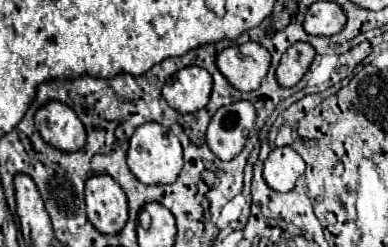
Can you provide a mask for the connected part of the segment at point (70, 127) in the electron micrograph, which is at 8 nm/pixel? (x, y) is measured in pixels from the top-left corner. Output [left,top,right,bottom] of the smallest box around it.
[34,102,86,152]

